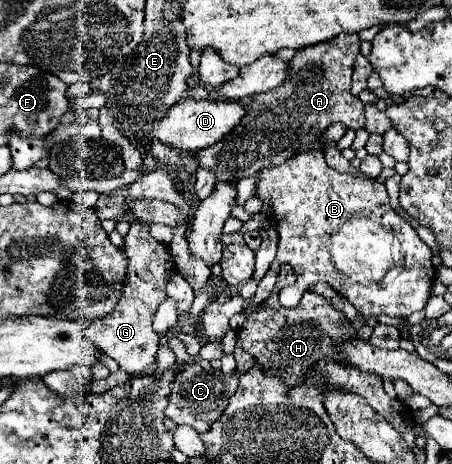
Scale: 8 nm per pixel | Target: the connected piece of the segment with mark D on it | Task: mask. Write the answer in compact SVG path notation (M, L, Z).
M183 98L169 110L169 114L157 126L153 126L153 130L147 138L151 138L151 140L157 138L163 144L171 144L171 146L191 150L191 152L203 150L203 148L219 142L223 136L227 136L227 132L231 128L235 128L235 124L239 124L239 120L243 120L243 112L245 112L245 108L235 100Z

